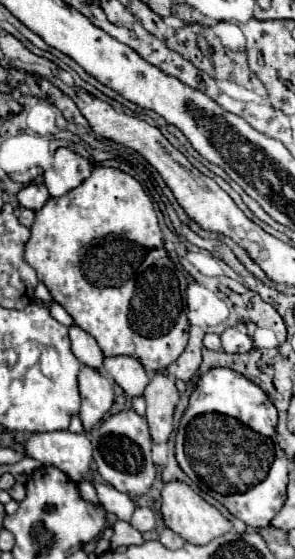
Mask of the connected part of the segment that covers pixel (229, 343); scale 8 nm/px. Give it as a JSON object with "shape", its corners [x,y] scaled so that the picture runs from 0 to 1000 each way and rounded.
{"shape":[[[776,585],[749,596],[749,614],[756,614],[756,628],[769,631],[837,631],[858,624],[858,610],[851,603],[817,592],[810,585]]]}

